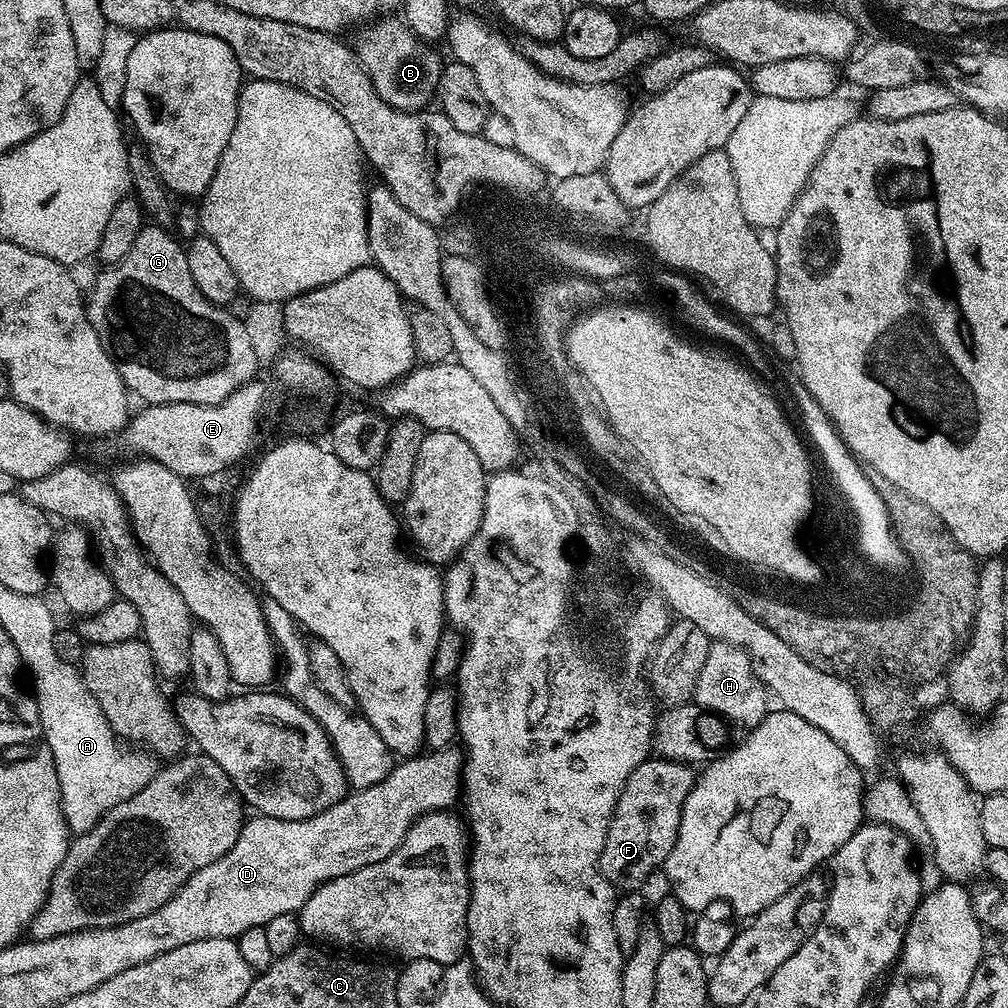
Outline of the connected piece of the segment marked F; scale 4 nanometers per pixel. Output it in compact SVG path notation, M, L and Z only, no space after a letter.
M663 758L643 760L630 774L612 811L612 821L600 855L600 869L613 888L639 889L639 884L655 868L657 871L663 865L678 838L682 806L696 783L696 777L697 773L689 765Z

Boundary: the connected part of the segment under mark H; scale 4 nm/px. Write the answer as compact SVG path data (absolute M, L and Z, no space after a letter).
M713 642L710 646L706 666L698 674L694 700L701 708L717 712L733 725L741 724L744 730L757 728L770 711L770 693L761 682L752 657L738 645L723 642Z

